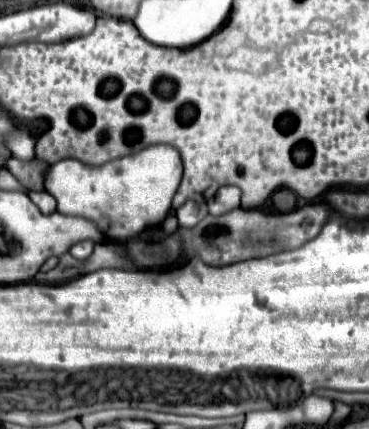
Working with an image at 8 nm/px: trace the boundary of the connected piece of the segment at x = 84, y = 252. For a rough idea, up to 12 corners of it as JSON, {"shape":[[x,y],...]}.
{"shape":[[91,241],[73,245],[69,253],[75,259],[87,259],[91,255]]}

